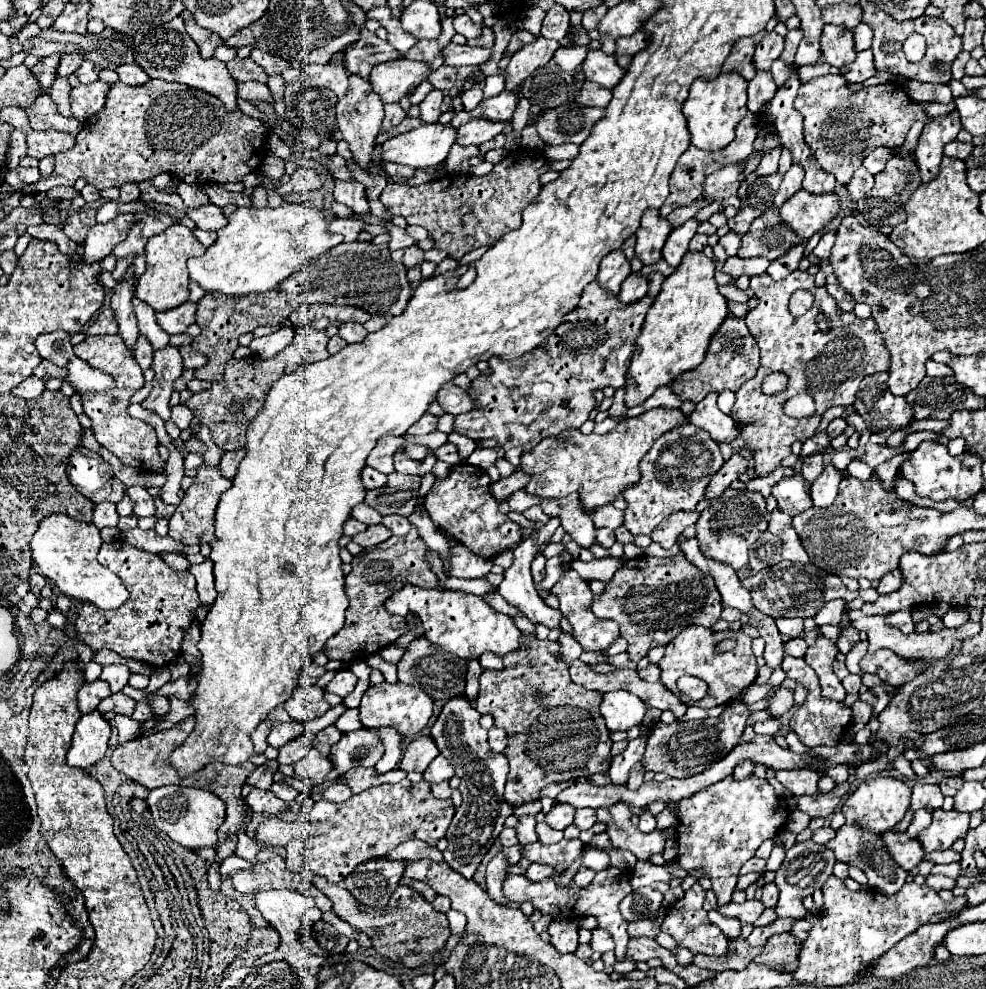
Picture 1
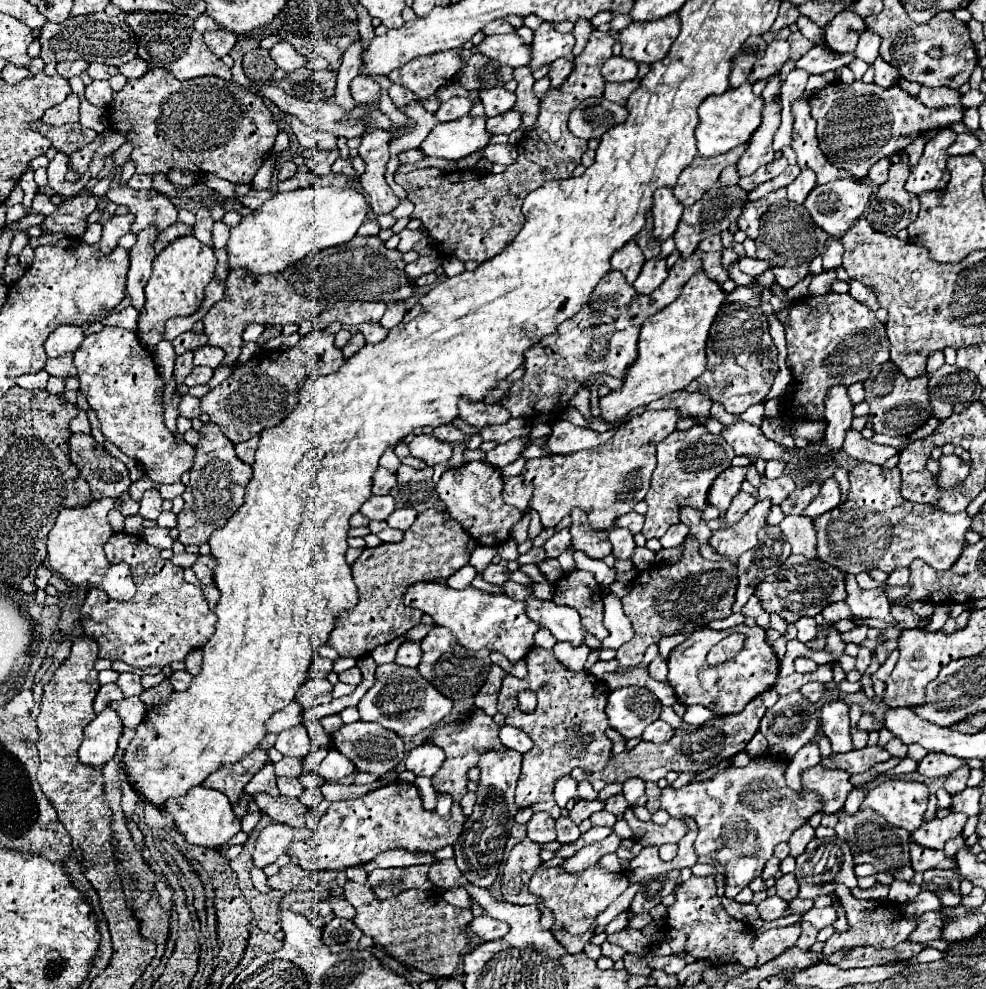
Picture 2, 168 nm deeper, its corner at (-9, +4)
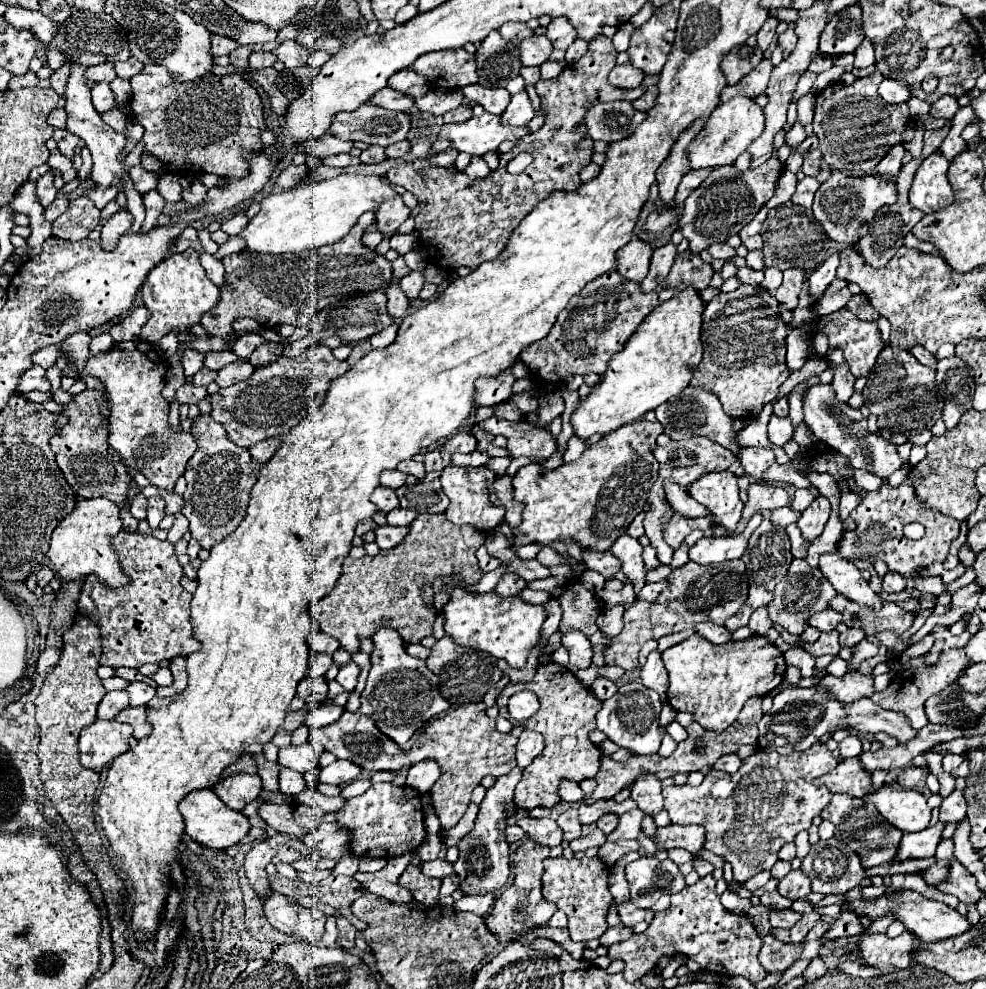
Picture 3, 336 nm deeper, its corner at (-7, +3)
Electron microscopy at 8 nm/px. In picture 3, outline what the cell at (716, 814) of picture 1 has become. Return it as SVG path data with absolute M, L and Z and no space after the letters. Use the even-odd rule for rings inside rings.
M822 743L790 755L760 749L732 775L710 769L700 787L664 787L664 809L672 823L702 825L706 829L704 849L724 857L734 869L734 879L744 883L758 871L770 871L778 861L780 847L794 841L798 831L808 829L812 819L830 803L832 793L826 787L812 785L812 779L828 773L836 763L832 751Z

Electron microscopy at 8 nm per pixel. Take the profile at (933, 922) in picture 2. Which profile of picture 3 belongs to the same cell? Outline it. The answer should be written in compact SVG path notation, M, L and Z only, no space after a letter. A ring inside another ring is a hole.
M862 931L860 939L854 939L866 965L876 965L880 969L886 967L896 967L896 969L906 969L912 965L910 961L910 949L914 949L914 935L910 931L904 931L896 939L890 939L882 933L870 933Z

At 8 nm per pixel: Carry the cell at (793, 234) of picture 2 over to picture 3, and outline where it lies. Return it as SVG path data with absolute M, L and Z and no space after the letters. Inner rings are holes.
M792 203L780 205L768 211L766 221L762 223L762 239L764 239L764 245L762 245L764 265L776 267L780 271L786 271L790 267L800 267L804 271L814 269L828 257L828 249L832 245L822 225L812 217L812 211Z

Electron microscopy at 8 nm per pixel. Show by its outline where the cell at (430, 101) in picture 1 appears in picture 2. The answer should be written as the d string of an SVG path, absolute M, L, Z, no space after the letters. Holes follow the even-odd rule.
M450 98L448 102L444 102L438 112L436 112L436 120L438 122L450 122L450 120L458 120L462 116L466 116L472 108L472 102L468 98Z

